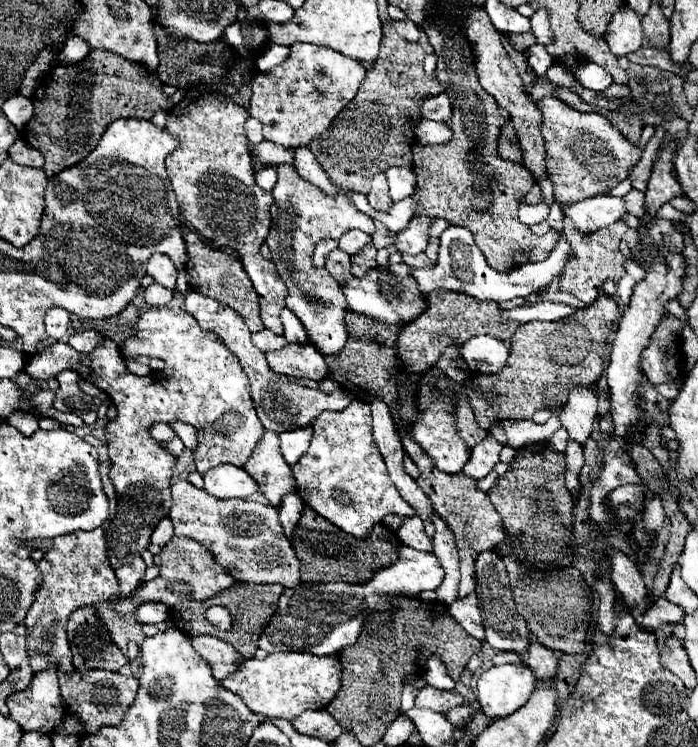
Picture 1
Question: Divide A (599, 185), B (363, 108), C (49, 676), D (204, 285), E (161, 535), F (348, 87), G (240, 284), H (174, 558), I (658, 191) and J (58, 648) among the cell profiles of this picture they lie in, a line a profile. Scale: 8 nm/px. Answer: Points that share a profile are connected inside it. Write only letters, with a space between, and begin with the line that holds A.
A
B
C
D G
E
F
H
I
J

